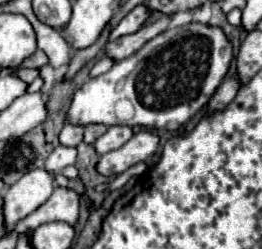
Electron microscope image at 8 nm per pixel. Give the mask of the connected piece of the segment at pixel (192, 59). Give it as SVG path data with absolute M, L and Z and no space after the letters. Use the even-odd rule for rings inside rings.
M192 22L164 30L154 40L146 42L134 56L114 62L106 74L86 80L72 98L66 122L74 122L76 126L138 124L144 128L178 130L208 104L226 76L230 60L232 44L222 28ZM120 100L128 100L134 110L126 120L116 116L116 104Z

